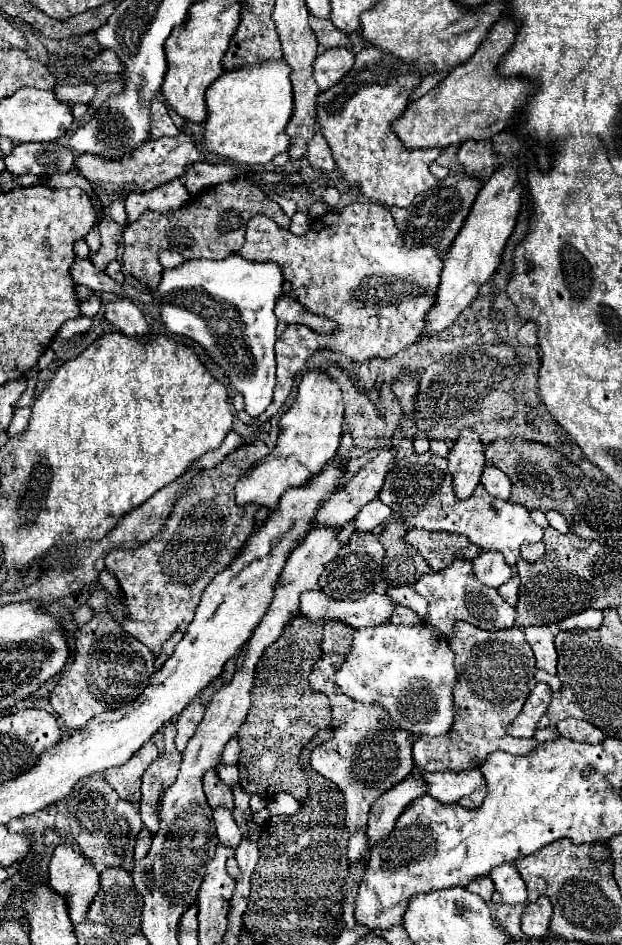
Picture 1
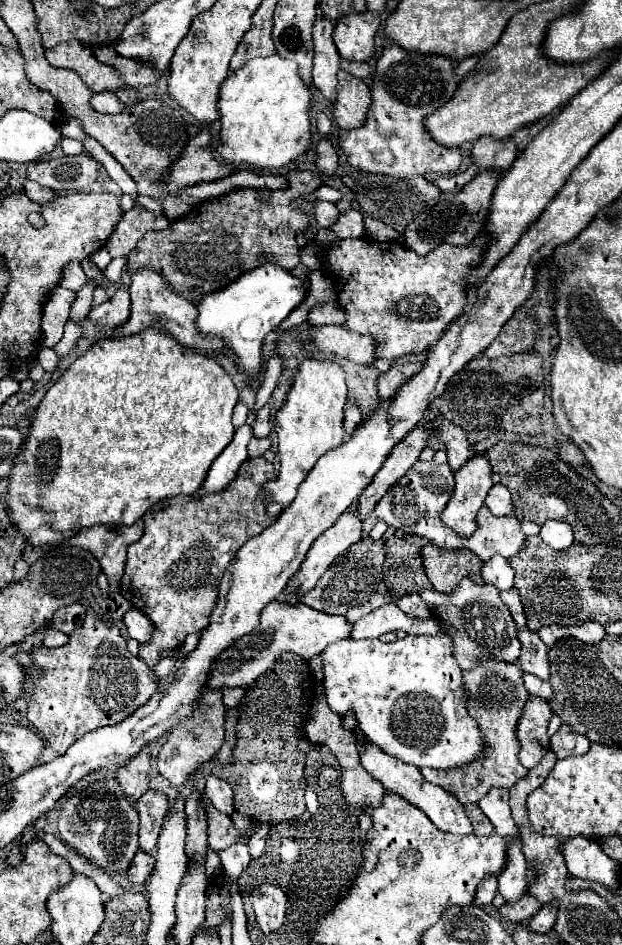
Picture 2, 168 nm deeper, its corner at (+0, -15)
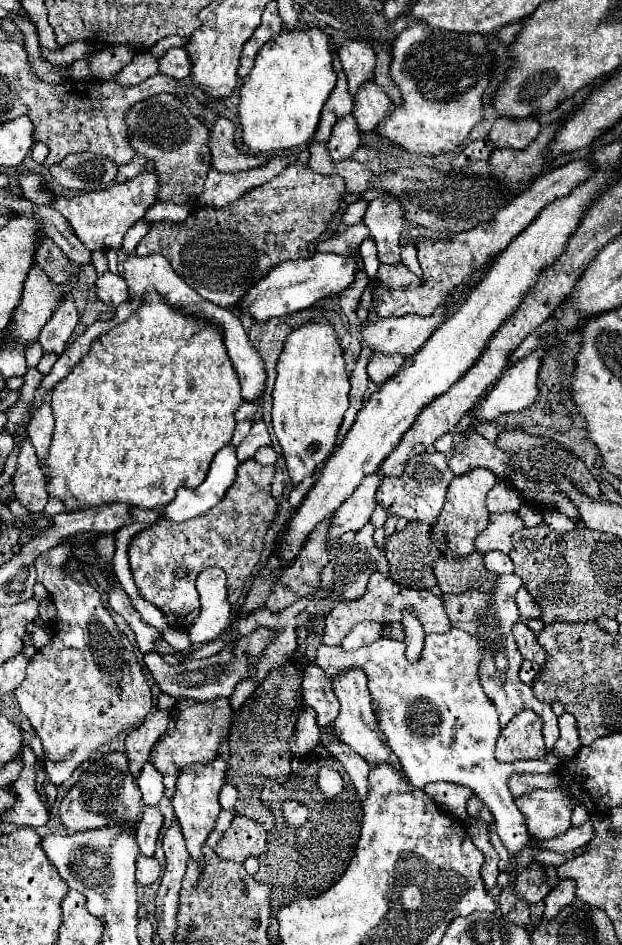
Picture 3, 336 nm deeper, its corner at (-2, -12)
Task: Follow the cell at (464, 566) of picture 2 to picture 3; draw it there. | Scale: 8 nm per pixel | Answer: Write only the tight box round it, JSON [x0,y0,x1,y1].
[434,552,498,594]

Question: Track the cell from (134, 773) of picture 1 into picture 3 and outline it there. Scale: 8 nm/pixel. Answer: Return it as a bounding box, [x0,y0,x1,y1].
[126,710,170,778]

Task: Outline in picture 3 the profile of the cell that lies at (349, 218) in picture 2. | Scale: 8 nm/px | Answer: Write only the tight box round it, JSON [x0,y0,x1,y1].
[362,194,404,264]

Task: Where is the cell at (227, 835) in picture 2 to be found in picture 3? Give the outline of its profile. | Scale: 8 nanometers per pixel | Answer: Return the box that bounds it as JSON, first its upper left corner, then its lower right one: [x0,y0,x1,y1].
[214,816,268,864]

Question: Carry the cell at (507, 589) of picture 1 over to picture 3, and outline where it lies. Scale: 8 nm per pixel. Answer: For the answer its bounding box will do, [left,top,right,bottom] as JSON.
[516,586,540,620]

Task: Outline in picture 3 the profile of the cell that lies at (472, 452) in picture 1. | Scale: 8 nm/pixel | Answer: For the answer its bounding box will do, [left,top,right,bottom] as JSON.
[432,468,496,556]

